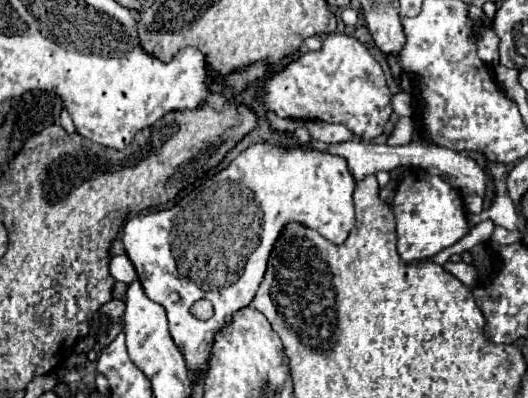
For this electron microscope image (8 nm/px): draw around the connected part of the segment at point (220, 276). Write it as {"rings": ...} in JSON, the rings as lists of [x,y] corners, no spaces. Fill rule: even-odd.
{"rings":[[[293,138],[287,140],[285,148],[281,146],[281,140],[265,140],[251,144],[225,170],[185,196],[177,206],[161,212],[139,214],[127,220],[123,230],[125,252],[137,270],[147,298],[165,308],[169,332],[181,348],[191,374],[207,370],[207,348],[211,348],[215,328],[219,328],[231,312],[249,306],[255,298],[265,276],[271,250],[289,222],[313,228],[333,244],[345,242],[355,226],[353,190],[355,178],[351,176],[343,156],[303,148]],[[201,298],[207,298],[215,308],[209,320],[199,320],[191,314],[191,306]]]}

